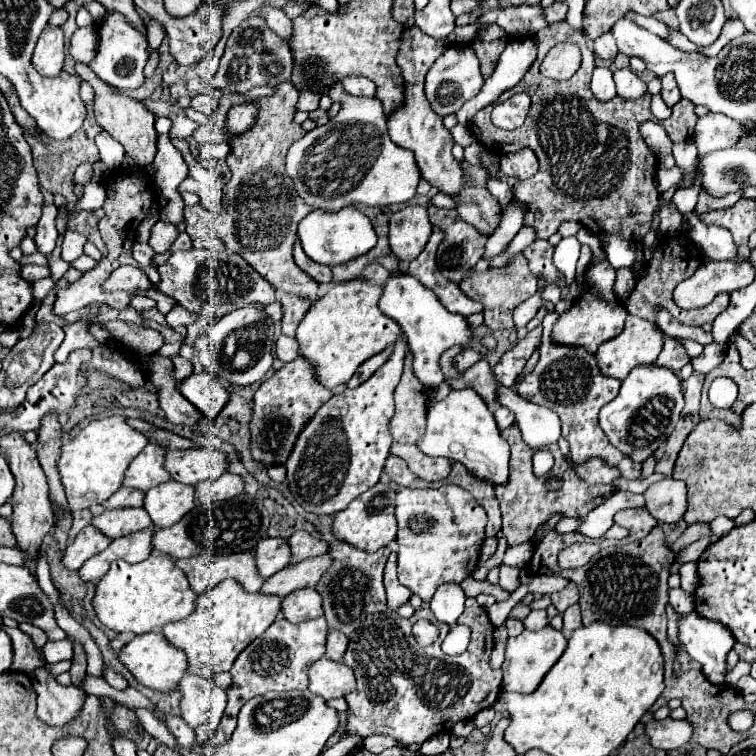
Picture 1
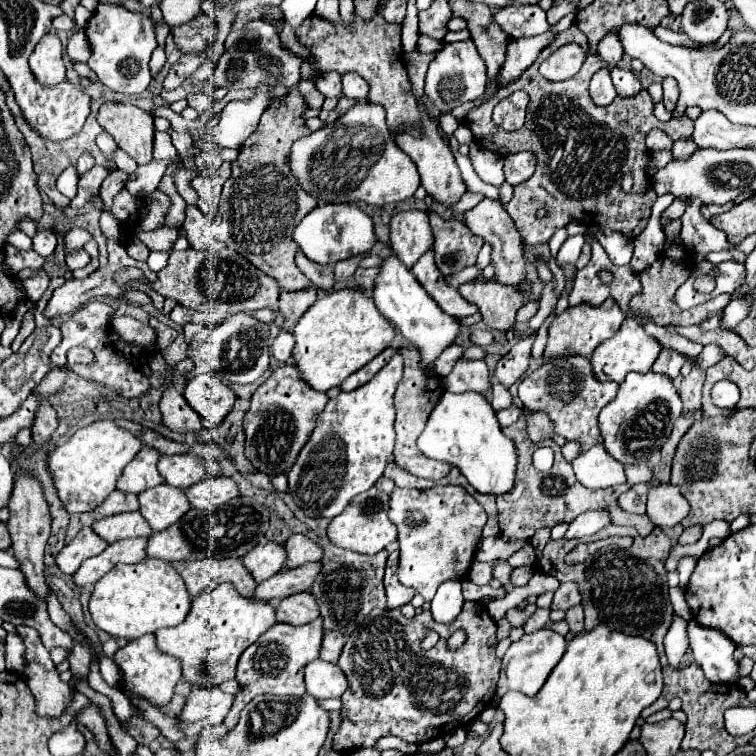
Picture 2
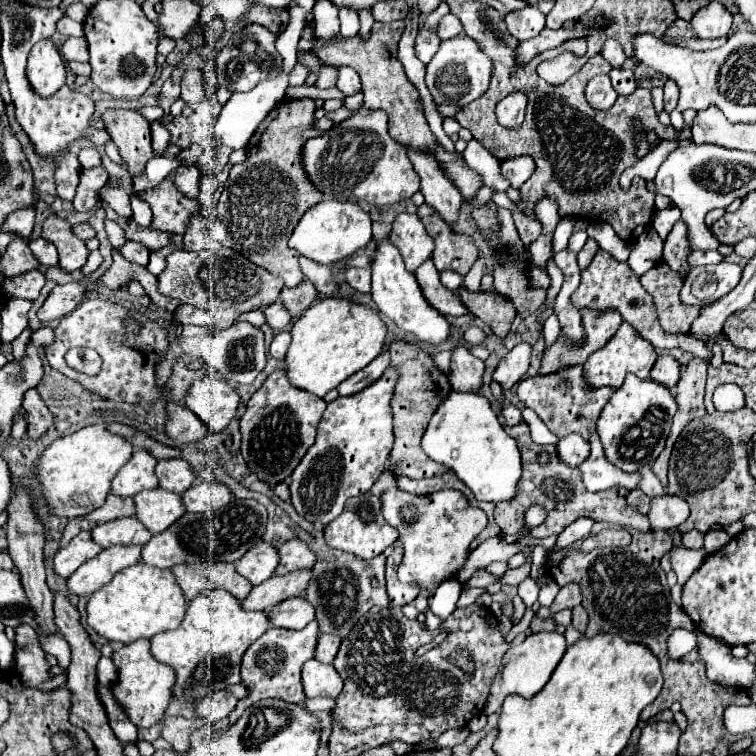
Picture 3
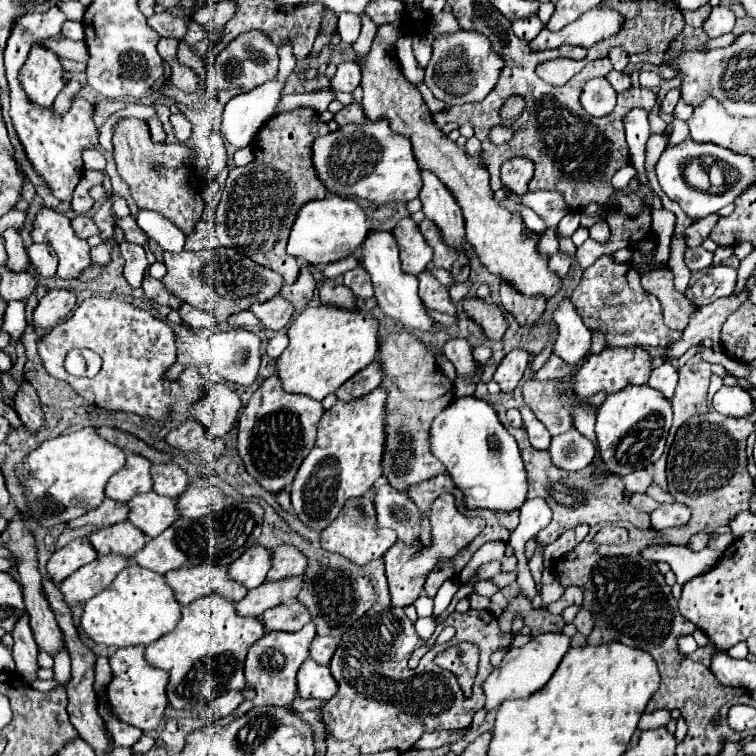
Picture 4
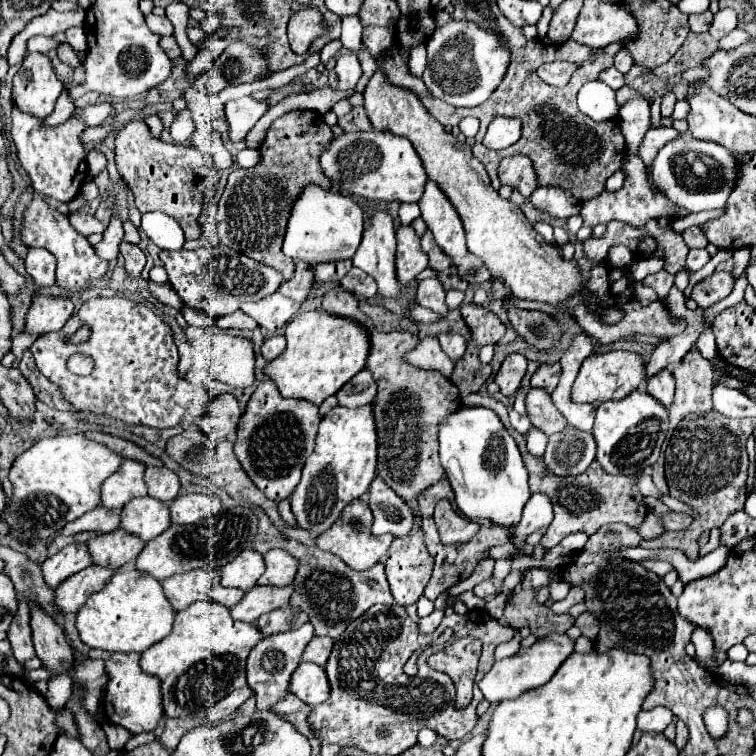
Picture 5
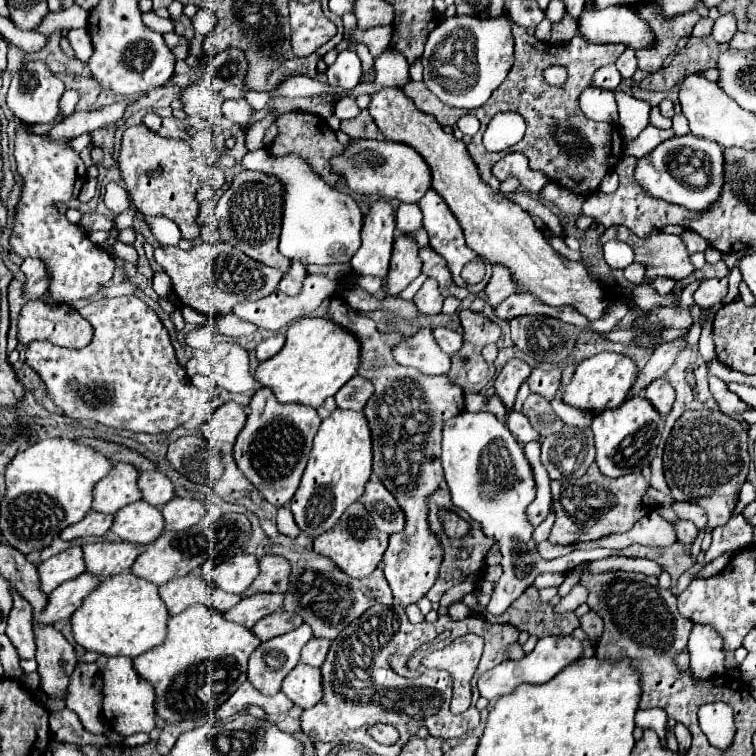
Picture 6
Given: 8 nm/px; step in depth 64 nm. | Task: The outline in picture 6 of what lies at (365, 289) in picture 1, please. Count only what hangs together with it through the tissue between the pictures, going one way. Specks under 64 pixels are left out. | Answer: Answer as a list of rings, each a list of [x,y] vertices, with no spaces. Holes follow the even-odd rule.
[[[304,316],[288,326],[284,348],[272,360],[262,362],[258,366],[254,378],[262,386],[270,386],[280,402],[298,402],[298,404],[308,404],[308,406],[318,408],[328,396],[334,396],[352,376],[356,376],[358,366],[360,366],[360,340],[358,340],[358,336],[354,336],[350,330],[346,330],[340,324],[334,324],[328,318]]]

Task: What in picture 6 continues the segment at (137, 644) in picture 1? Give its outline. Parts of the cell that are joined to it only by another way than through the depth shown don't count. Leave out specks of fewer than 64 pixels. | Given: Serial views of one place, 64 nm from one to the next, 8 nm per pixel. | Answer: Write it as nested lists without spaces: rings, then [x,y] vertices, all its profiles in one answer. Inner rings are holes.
[[[112,656],[108,658],[102,672],[102,694],[104,694],[104,716],[116,732],[122,736],[132,736],[136,732],[152,732],[156,728],[156,708],[154,708],[154,688],[148,680],[144,680],[136,668],[132,668],[132,658],[128,656]]]

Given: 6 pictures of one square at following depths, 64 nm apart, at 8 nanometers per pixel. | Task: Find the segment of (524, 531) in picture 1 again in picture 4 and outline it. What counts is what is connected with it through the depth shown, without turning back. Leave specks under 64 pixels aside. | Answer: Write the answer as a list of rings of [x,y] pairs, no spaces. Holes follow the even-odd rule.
[[[508,428],[508,432],[516,438],[516,442],[520,444],[520,454],[522,454],[522,460],[524,460],[524,466],[526,466],[526,474],[528,474],[528,498],[542,498],[548,502],[548,506],[552,508],[552,522],[538,532],[536,540],[538,542],[554,542],[564,530],[568,528],[574,528],[582,522],[594,526],[598,522],[630,522],[634,524],[636,528],[642,528],[642,530],[648,530],[650,528],[650,516],[632,508],[628,504],[628,498],[630,494],[624,490],[620,478],[612,476],[606,480],[606,484],[602,488],[592,488],[592,482],[590,482],[590,476],[592,476],[592,468],[584,468],[580,472],[568,472],[568,470],[562,470],[558,466],[552,464],[550,460],[550,452],[548,450],[536,450],[530,446],[528,442],[528,434],[526,434],[526,428]],[[514,510],[514,512],[496,512],[494,516],[496,516],[496,520],[498,520],[506,530],[512,532],[512,530],[518,526],[520,512],[518,512],[518,510]]]

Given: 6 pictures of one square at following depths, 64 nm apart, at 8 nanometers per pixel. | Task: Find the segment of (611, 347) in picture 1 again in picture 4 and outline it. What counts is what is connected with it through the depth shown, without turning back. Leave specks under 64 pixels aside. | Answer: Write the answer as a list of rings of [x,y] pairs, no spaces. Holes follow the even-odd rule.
[[[612,346],[604,348],[600,354],[586,356],[582,368],[576,372],[576,392],[580,398],[588,398],[600,390],[606,390],[608,394],[618,392],[624,388],[626,382],[646,384],[652,372],[652,356],[640,348],[640,346]]]

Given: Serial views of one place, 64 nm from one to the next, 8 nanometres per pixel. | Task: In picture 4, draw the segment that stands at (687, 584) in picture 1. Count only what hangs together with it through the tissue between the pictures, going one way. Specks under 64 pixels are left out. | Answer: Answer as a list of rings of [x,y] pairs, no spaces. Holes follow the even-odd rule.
[[[658,546],[658,548],[648,548],[648,552],[644,552],[644,556],[648,556],[650,560],[656,562],[668,562],[672,572],[678,578],[678,584],[684,586],[688,580],[704,574],[706,570],[710,570],[722,552],[704,548],[700,552],[692,552],[686,546]]]

